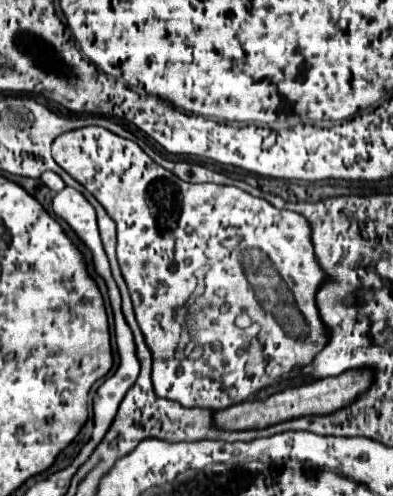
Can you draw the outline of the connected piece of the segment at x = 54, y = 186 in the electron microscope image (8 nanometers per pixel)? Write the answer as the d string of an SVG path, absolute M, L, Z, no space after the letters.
M44 172L42 174L42 178L40 178L50 190L54 190L54 192L60 192L62 188L64 188L64 182L62 182L62 178L58 176L58 174L54 174L54 172Z

